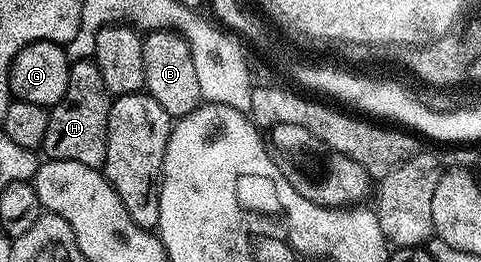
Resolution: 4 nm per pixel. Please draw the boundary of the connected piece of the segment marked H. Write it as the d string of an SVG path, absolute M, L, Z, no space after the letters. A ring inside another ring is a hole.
M92 58L74 60L69 66L67 90L58 104L49 109L47 138L41 148L50 160L83 162L83 166L104 169L107 158L107 118L111 97L107 86L103 86L103 74Z

